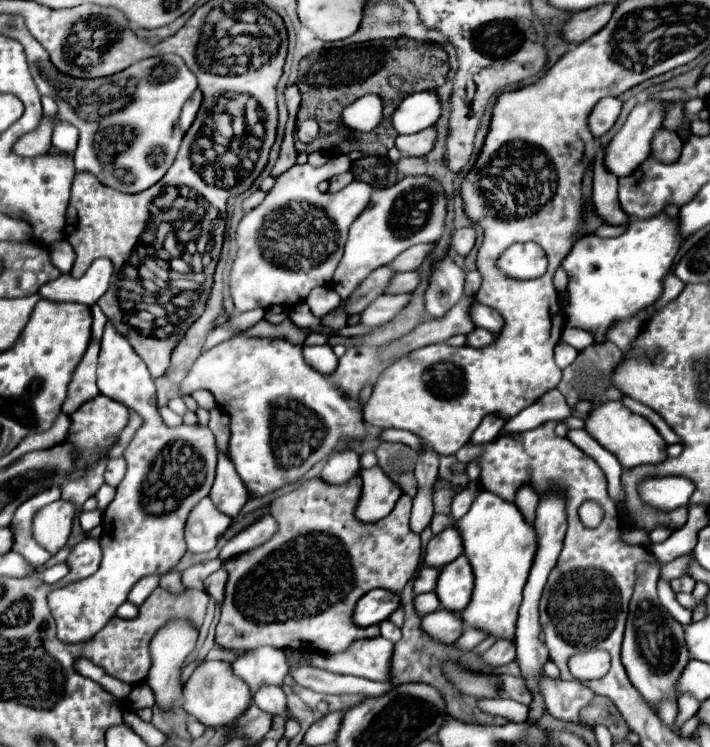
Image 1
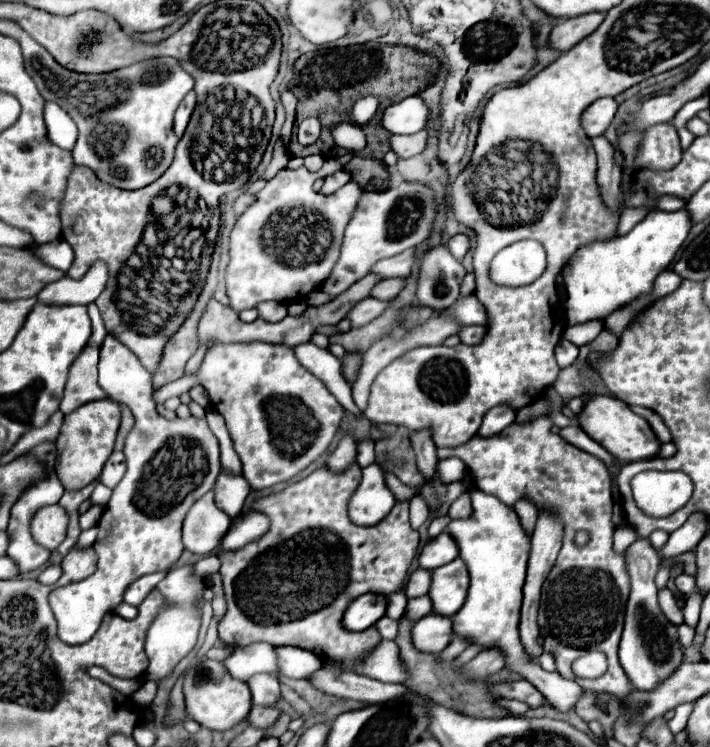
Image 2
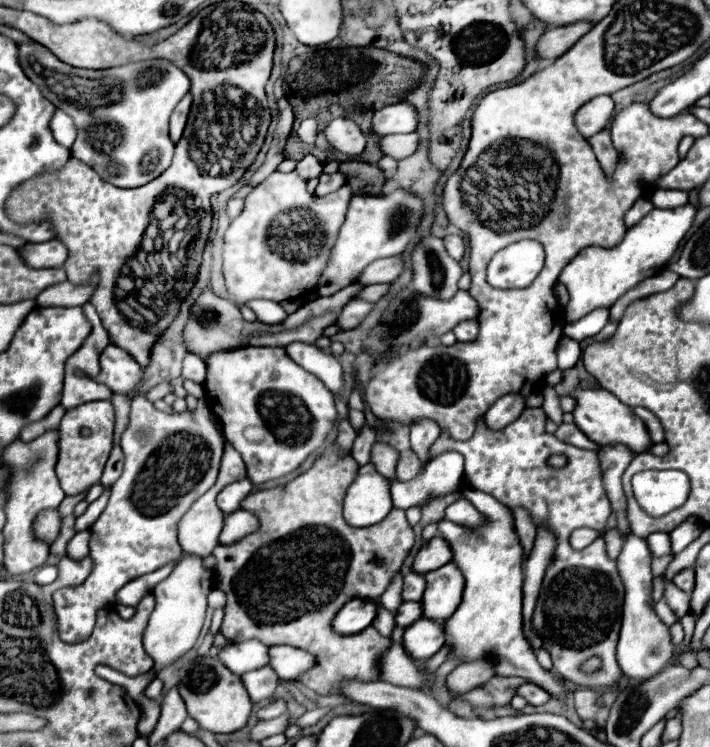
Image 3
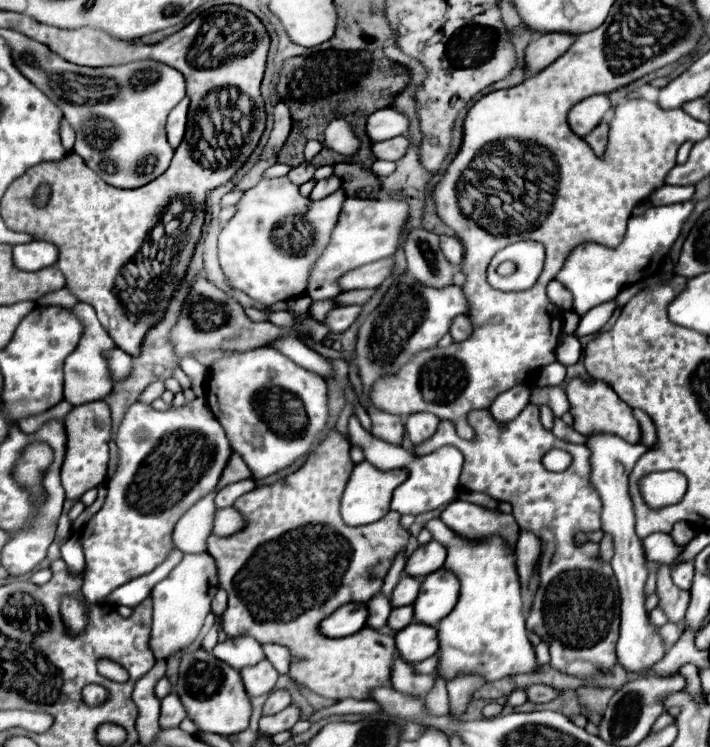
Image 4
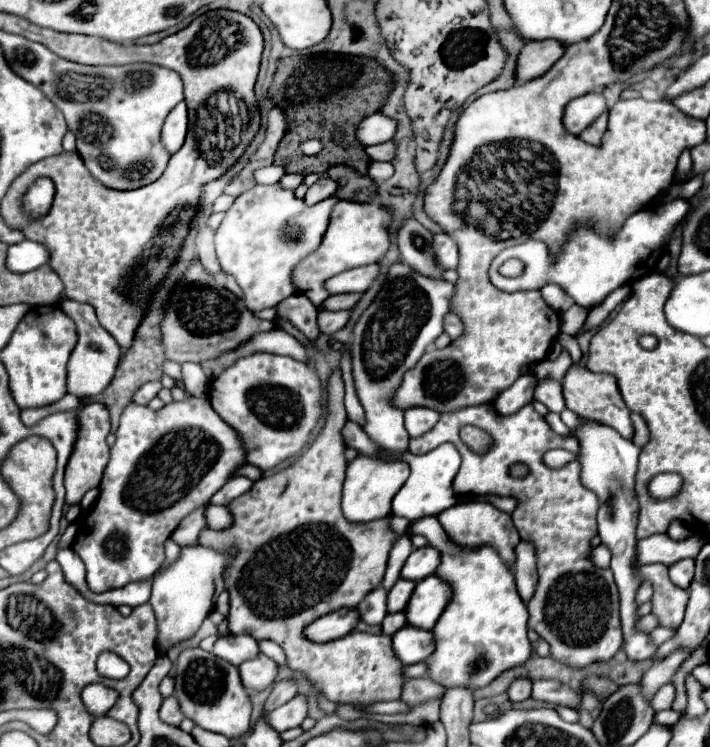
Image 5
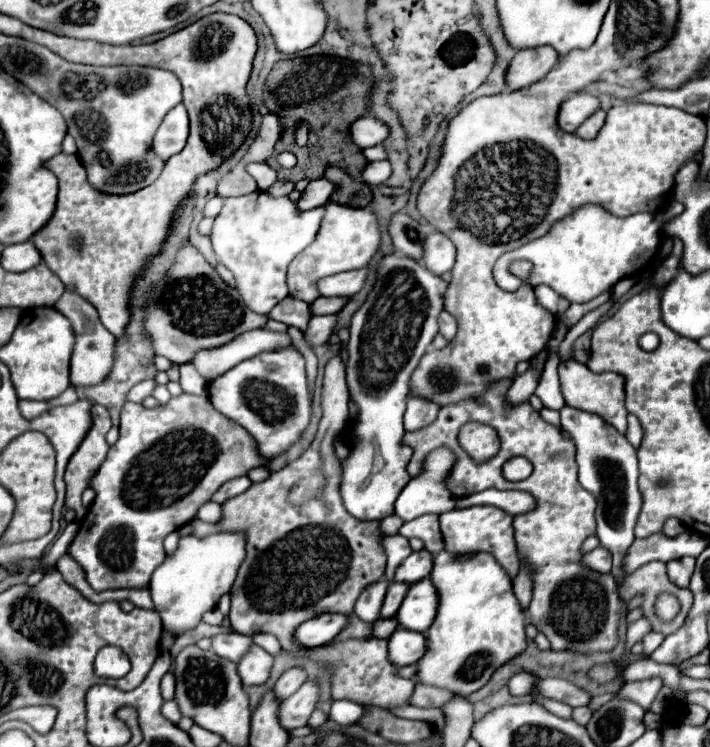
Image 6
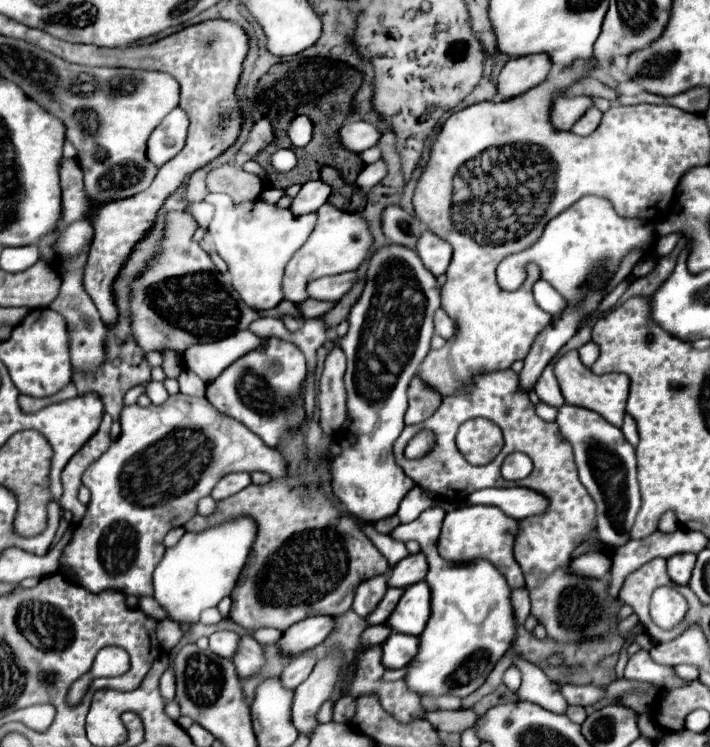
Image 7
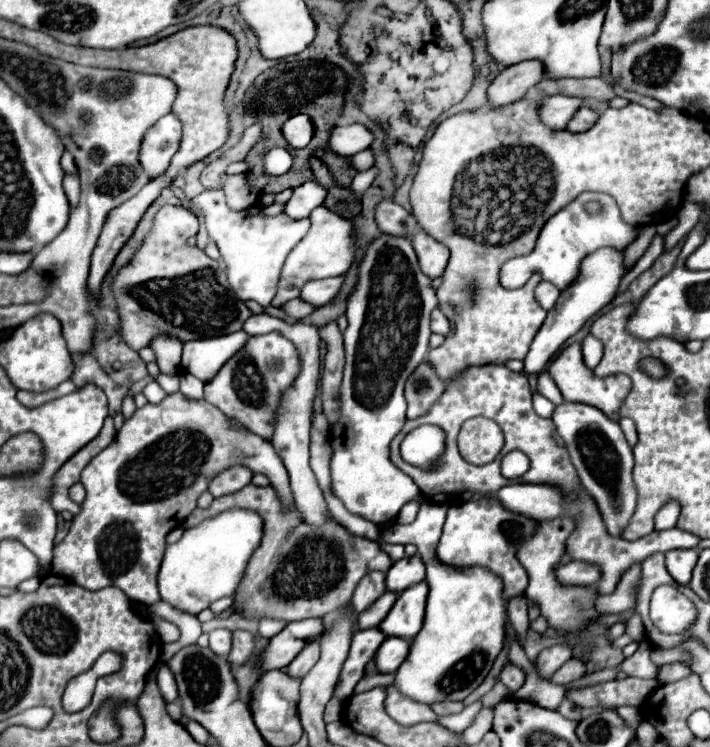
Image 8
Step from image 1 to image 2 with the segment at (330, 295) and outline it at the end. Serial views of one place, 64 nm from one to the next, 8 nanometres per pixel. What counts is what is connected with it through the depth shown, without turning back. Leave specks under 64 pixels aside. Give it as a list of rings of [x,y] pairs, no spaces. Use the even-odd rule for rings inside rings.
[[[313,290],[306,296],[306,300],[308,305],[313,305],[313,306],[320,306],[323,304],[326,304],[332,300],[334,296],[328,296],[326,292],[322,292],[322,290]]]

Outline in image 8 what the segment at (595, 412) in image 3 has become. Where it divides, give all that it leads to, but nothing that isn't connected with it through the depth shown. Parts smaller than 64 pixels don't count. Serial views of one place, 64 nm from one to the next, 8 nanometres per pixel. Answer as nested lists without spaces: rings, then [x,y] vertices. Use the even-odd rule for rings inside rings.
[[[572,344],[568,346],[566,350],[562,350],[558,354],[558,358],[550,364],[548,368],[550,376],[554,378],[556,386],[560,388],[562,396],[566,402],[580,402],[580,404],[588,404],[588,406],[594,406],[594,408],[600,408],[604,414],[608,414],[608,418],[612,420],[620,420],[618,412],[632,388],[630,384],[630,378],[624,376],[624,374],[614,374],[614,376],[608,376],[608,378],[598,378],[590,368],[586,368],[586,364],[582,362],[582,350],[580,350],[580,344]]]

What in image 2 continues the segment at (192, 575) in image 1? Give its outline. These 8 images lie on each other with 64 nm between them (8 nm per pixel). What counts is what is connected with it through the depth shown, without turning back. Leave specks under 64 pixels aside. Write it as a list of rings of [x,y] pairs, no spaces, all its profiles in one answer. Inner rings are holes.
[[[206,556],[194,564],[194,576],[198,576],[200,580],[206,580],[210,574],[214,574],[218,570],[220,570],[218,556]]]

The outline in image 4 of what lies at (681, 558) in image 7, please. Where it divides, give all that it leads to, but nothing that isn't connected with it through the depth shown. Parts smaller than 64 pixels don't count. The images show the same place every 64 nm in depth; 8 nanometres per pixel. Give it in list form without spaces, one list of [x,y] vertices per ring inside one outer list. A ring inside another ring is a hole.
[[[682,562],[676,568],[672,568],[672,580],[678,588],[690,590],[692,578],[694,578],[694,564],[692,562]]]

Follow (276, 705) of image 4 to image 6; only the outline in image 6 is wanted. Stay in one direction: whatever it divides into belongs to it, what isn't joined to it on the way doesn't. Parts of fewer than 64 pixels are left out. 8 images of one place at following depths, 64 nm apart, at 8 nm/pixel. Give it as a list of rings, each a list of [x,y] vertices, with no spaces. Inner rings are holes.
[[[292,668],[292,670],[286,670],[280,678],[278,678],[278,682],[276,682],[276,686],[274,686],[274,696],[276,696],[276,700],[286,700],[288,696],[292,696],[302,684],[304,684],[304,680],[306,680],[306,672],[302,670],[302,668]]]

